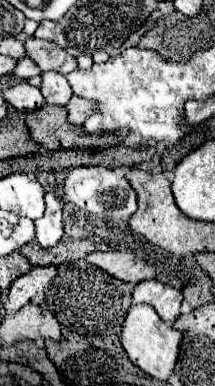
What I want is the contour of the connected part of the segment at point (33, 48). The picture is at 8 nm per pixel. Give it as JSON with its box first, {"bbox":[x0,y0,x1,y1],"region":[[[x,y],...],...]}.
{"bbox":[24,36,78,74],"region":[[[32,36],[24,42],[24,46],[26,46],[26,52],[28,52],[28,58],[32,58],[42,72],[54,70],[54,72],[60,72],[60,74],[68,74],[68,72],[78,68],[76,58],[70,56],[58,44],[38,40],[38,38]]]}

